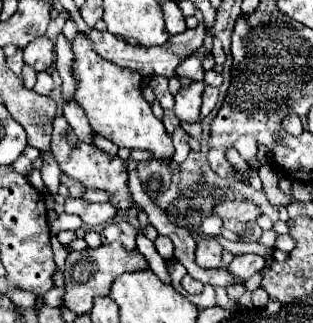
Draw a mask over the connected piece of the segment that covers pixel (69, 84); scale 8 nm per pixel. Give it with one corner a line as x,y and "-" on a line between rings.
60,33
56,37
56,71
62,79
62,99
68,101
74,93
76,81
72,81
72,65
74,64
74,54
71,50
71,43

